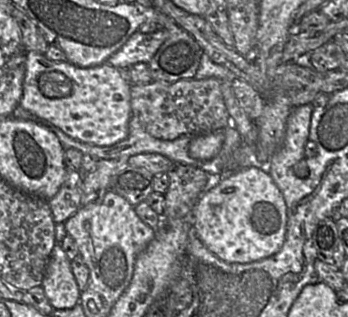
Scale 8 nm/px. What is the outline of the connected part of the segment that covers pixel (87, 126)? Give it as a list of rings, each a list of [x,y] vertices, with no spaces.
[[[29,51],[19,106],[49,121],[74,140],[108,147],[129,135],[131,85],[124,71],[108,63],[80,68],[67,61],[53,62],[43,54]]]

